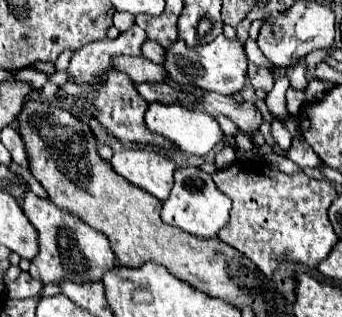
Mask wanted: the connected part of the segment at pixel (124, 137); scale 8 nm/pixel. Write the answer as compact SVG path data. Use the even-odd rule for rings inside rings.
M133 26L131 30L119 34L117 40L105 38L101 42L93 42L93 44L87 44L85 48L75 50L73 56L71 56L71 66L67 70L69 84L91 86L91 90L87 94L67 96L63 102L71 110L75 110L77 100L89 102L91 104L91 114L89 116L95 118L109 134L113 134L123 144L145 144L145 146L161 146L165 150L171 150L173 148L171 140L155 136L155 132L149 132L149 128L145 128L145 108L149 108L149 102L145 102L141 98L141 94L137 92L137 84L129 78L129 74L113 68L113 58L119 56L119 54L123 54L123 56L143 56L141 48L143 48L145 40L147 40L145 32L139 26Z

